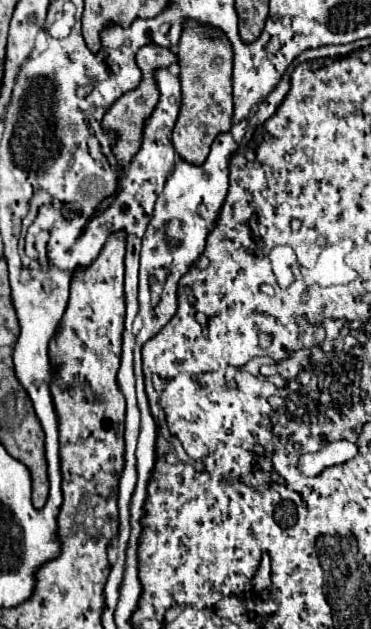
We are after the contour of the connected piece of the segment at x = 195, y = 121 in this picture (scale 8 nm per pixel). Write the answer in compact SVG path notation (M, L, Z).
M187 21L181 29L181 39L177 45L177 65L181 69L179 79L183 89L183 101L177 125L173 129L173 147L183 161L191 165L201 165L207 159L209 147L215 141L215 137L231 129L233 119L231 43L223 31Z

